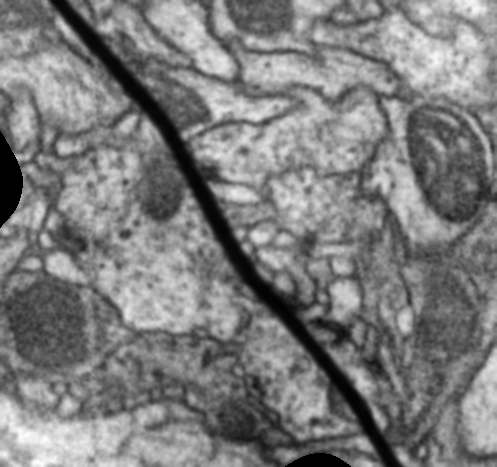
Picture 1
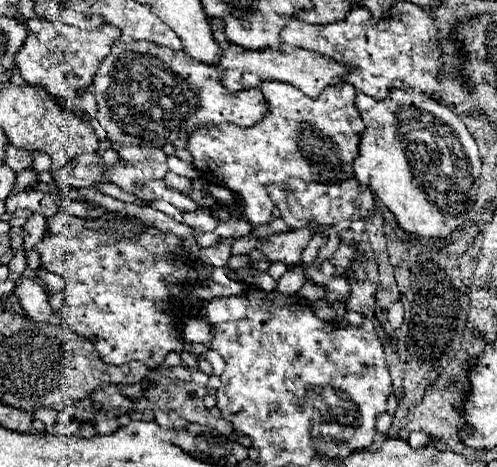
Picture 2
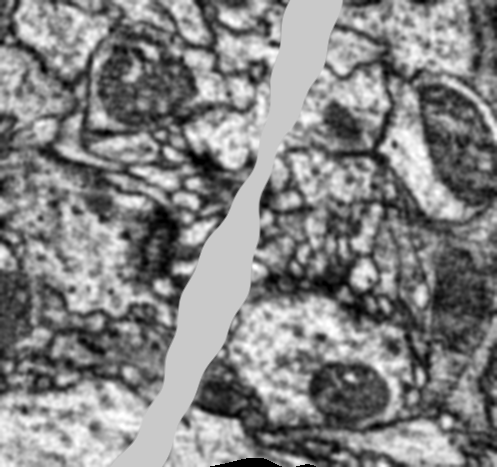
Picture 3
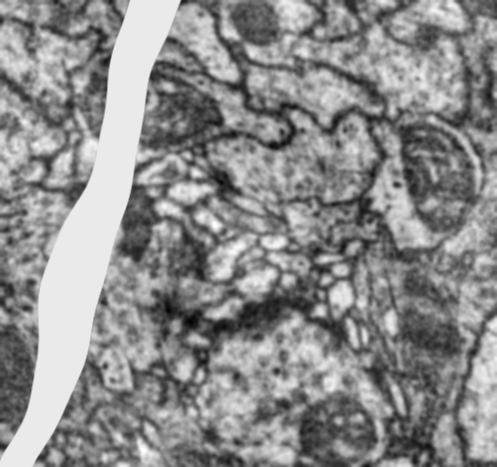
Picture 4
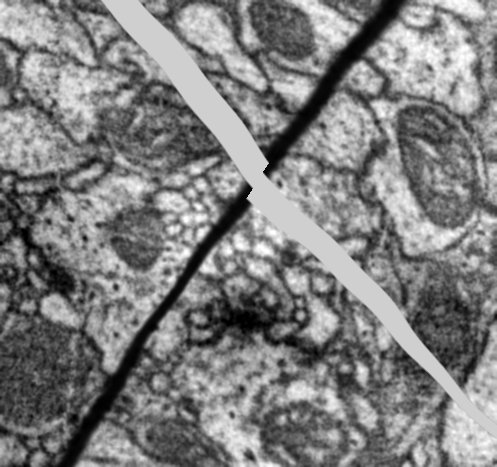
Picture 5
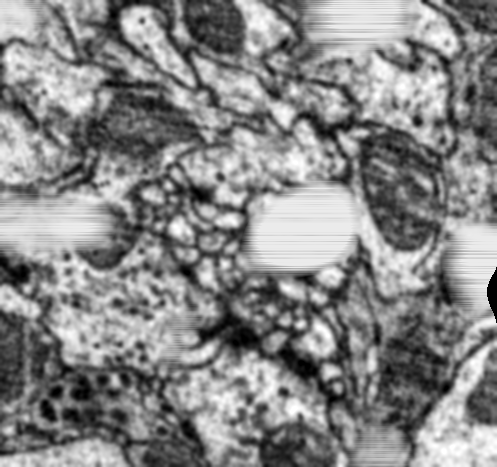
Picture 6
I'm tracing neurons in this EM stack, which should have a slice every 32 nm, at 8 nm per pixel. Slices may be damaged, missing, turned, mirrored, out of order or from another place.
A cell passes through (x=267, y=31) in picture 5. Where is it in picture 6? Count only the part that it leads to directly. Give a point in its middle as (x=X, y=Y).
(x=223, y=23)

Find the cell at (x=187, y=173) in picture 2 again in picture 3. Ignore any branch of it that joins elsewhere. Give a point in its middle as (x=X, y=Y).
(x=170, y=153)

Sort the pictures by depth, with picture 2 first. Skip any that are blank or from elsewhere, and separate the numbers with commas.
2, 3, 4, 1, 5, 6

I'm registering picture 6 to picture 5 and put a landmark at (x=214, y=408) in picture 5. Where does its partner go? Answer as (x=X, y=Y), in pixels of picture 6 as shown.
(x=213, y=431)

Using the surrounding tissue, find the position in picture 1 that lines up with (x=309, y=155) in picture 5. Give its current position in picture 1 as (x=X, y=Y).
(x=315, y=163)

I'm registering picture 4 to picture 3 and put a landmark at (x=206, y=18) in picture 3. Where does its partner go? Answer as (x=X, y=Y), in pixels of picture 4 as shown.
(x=232, y=55)

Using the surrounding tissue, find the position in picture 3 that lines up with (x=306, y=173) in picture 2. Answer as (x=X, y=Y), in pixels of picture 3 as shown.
(x=327, y=145)

